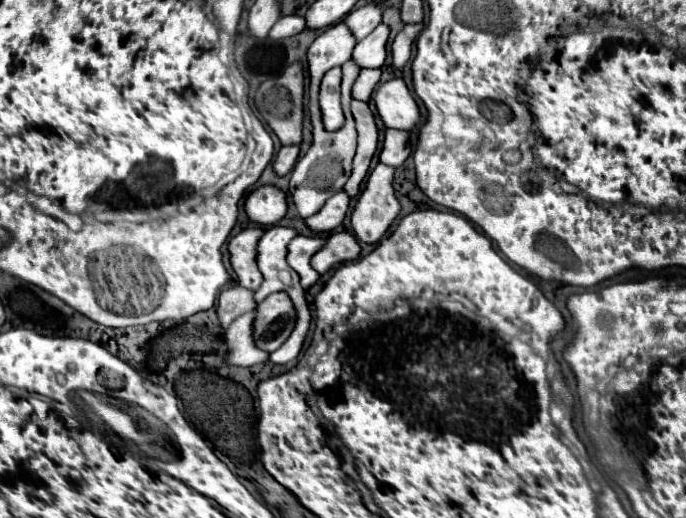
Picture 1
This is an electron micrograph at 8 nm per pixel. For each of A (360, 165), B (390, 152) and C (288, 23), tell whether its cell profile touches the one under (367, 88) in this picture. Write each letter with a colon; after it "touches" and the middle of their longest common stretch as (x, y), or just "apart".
A: touches (360, 99)
B: apart
C: apart

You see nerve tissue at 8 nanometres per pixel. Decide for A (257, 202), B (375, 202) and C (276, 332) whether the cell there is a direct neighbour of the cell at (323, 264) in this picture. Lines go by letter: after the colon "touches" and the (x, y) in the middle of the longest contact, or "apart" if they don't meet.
A: apart
B: touches (356, 238)
C: apart

